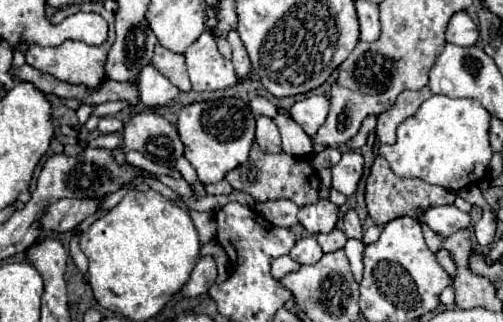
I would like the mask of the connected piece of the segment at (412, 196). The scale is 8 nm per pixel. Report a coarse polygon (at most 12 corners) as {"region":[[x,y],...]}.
{"region":[[374,159],[366,209],[380,227],[402,215],[450,205],[456,193],[394,175]]}

